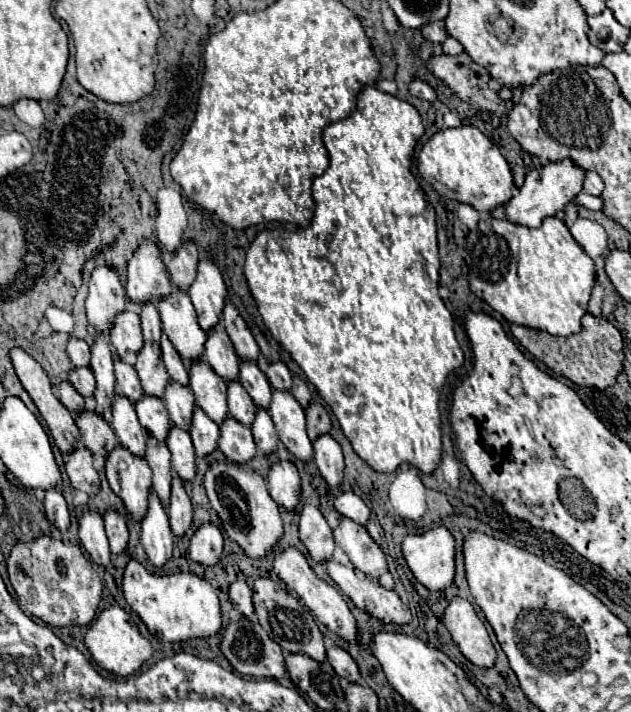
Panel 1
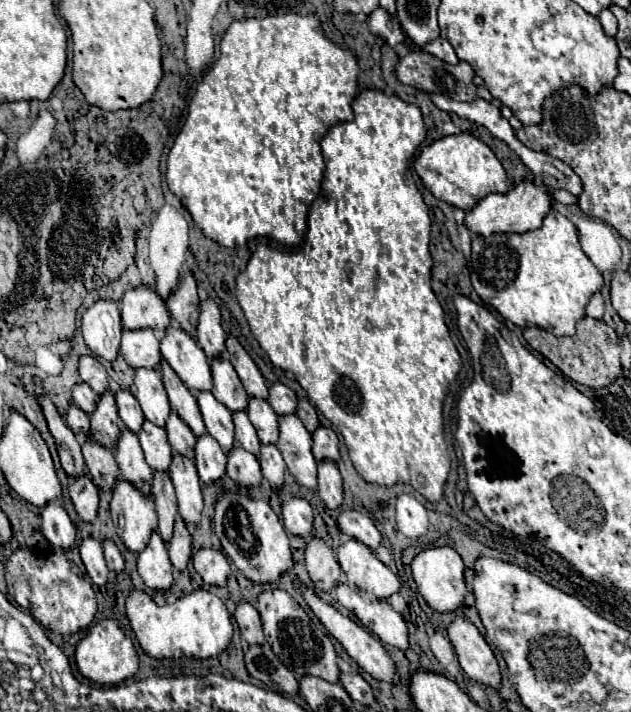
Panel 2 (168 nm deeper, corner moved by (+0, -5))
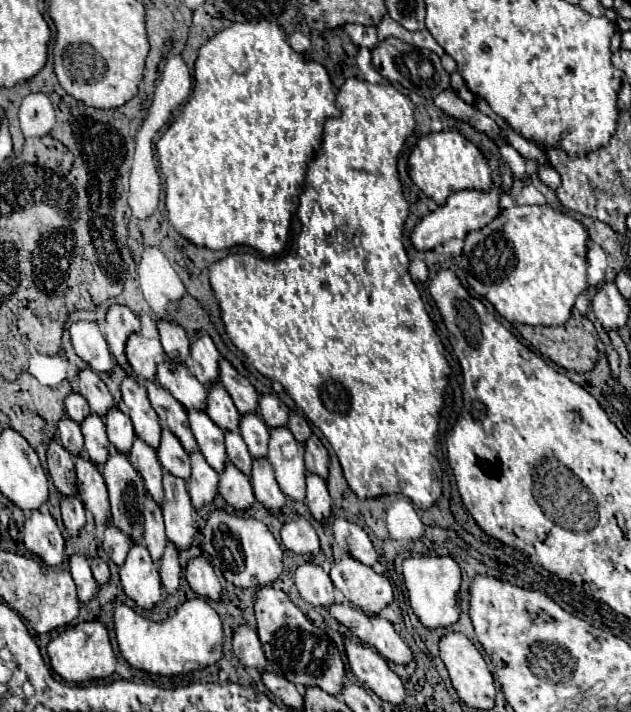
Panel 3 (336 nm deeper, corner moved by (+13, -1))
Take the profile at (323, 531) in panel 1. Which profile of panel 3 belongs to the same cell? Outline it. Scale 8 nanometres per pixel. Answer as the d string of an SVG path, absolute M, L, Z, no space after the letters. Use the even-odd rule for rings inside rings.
M302 562L294 574L300 596L312 606L328 606L334 602L334 586L322 566L314 562Z

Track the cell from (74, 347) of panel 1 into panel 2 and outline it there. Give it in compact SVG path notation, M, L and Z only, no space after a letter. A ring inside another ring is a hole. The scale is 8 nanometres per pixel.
M81 356L79 358L79 376L99 396L111 392L111 388L109 388L109 376L107 376L105 368L101 366L101 362L95 356Z

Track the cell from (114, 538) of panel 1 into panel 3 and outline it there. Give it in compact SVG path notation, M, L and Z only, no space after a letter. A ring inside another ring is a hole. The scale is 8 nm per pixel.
M94 556L94 558L92 558L90 568L92 568L92 574L94 574L96 582L100 582L100 584L108 582L108 578L110 578L110 570L108 570L108 564L106 564L100 556Z

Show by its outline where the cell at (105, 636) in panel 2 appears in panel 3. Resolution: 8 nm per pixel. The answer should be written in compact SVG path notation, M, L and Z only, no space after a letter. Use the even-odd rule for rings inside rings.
M98 620L80 622L58 636L54 636L48 644L48 656L54 672L58 672L68 682L86 682L92 678L108 678L116 668L116 654L110 644L110 636L104 624Z

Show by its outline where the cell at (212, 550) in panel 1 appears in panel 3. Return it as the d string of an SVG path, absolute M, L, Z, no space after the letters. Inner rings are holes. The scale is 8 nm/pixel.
M196 556L188 560L186 566L186 580L190 584L190 588L204 598L212 598L212 600L220 600L220 592L222 586L214 574L212 564L204 558L204 556Z

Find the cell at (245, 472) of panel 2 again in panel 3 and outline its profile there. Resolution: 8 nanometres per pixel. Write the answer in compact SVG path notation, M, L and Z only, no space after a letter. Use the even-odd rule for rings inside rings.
M226 460L226 466L220 472L218 492L232 508L248 508L256 502L250 478L244 472L240 472L230 460Z

